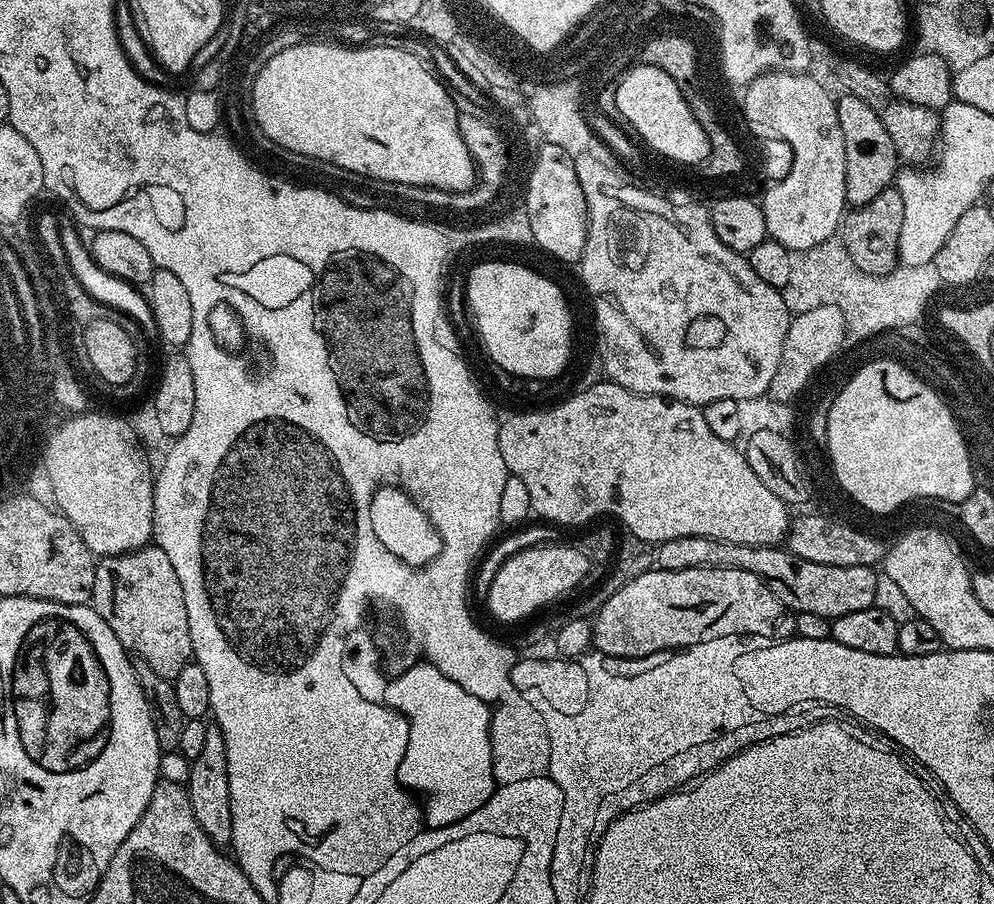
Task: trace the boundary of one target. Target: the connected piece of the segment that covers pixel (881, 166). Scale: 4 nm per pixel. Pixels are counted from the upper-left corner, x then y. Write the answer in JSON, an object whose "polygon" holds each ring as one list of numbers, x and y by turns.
{"polygon":[[851,95,836,100,838,126,842,126,842,142,846,146,846,201,859,206,878,198,882,190,893,187,898,171,894,141,886,132,879,114,866,101]]}

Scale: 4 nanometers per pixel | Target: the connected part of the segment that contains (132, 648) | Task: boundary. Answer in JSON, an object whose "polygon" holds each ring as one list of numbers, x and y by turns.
{"polygon":[[145,546,121,556,103,557,96,565,90,607,114,630,124,651,146,662,154,674,176,680,193,659,182,582,161,548]]}

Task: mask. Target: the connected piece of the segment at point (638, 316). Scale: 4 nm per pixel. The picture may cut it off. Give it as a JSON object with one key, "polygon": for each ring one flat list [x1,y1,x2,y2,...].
{"polygon":[[610,150,604,152,604,168,592,168,592,172,580,172,578,182,582,184,582,194,586,198,586,210,588,211,588,237,586,238,585,254,588,258,581,258,578,262,580,268,580,276,584,279,584,288,592,295,592,308,596,311,596,324,601,328,600,332,600,356,604,359,602,363,602,372,611,383,622,386,631,392,640,392,643,396,663,396,669,400,682,400,685,404,695,404,703,406,710,402,718,402,718,398,730,398,731,400,742,400,748,398,757,398,767,390,770,382,774,382,774,374,778,374,778,362,782,359,782,340,786,338,786,330,790,313,783,300,781,289,774,286,766,286,766,282,762,282,762,278,758,278,758,274,754,274,754,270,750,270,750,262,747,255,730,250,730,246,726,246,726,242,722,242,722,238,718,238,718,234,714,234,714,222,712,221,712,213,703,203,699,206,686,206,686,232,680,232,676,226,668,224,668,222,656,222,656,230,650,230,652,222,640,222,642,228,640,230,640,242,636,246,636,250,632,250,632,246,628,246,626,250,622,250,622,254,626,252,624,260,622,260,622,272,620,272,620,244,614,250,614,244,610,242,612,238,608,238,604,232,604,218,608,216,608,220,612,218,612,210,620,212,620,204,614,204,612,200,608,202,606,198,602,198,602,184,600,178,608,176,608,182,614,180,612,178,612,160,617,156,615,152,608,156]]}

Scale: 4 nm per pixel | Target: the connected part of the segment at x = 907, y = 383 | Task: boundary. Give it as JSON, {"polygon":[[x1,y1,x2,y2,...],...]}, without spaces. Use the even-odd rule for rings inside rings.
{"polygon":[[872,360,869,364,860,364,853,377,837,393,829,410,826,448,828,448,829,458,832,459,834,480,843,481,843,485,851,493,855,493,861,501,865,502,866,511,870,514,892,512,899,506,900,500,916,500,919,496,929,496,932,500,944,500,943,502,957,502,966,499,973,490,973,484,968,480,968,462,971,460,969,452,962,450,960,436,952,429,952,419,943,412,942,401,936,400,933,392,928,392,926,386,920,385,916,372,911,367,903,368,892,360]]}

